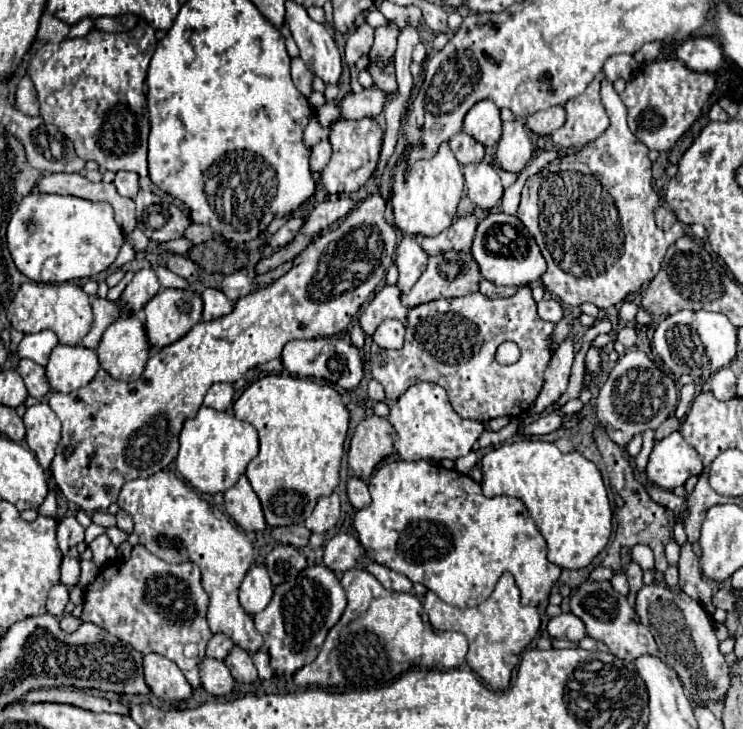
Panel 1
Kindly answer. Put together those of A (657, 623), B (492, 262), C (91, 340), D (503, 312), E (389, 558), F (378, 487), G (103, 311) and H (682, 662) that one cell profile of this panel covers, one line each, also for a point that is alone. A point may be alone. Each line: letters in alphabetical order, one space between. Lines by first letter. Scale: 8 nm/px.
A H
B
C G
D
E F

